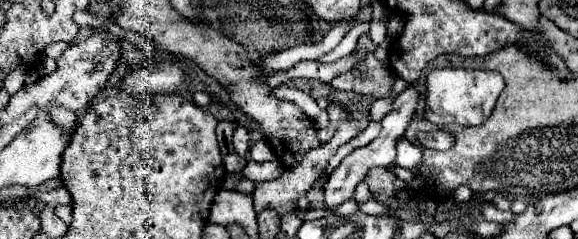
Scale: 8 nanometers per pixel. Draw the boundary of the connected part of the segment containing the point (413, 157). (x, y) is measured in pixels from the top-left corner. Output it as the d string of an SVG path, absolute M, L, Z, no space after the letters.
M400 137L400 141L396 143L396 149L398 149L398 157L396 157L398 167L406 167L412 171L422 165L422 149L412 145L406 137Z

